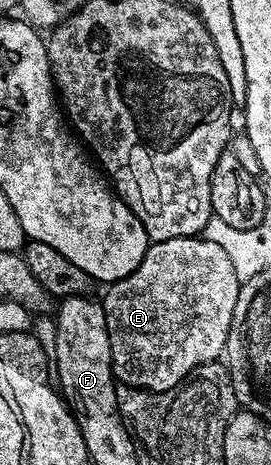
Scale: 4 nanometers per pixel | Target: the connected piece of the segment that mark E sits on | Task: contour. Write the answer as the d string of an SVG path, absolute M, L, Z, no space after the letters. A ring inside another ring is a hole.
M201 235L152 242L139 267L131 275L112 282L101 297L114 378L128 388L165 393L198 366L220 360L242 284L227 251L219 243Z

